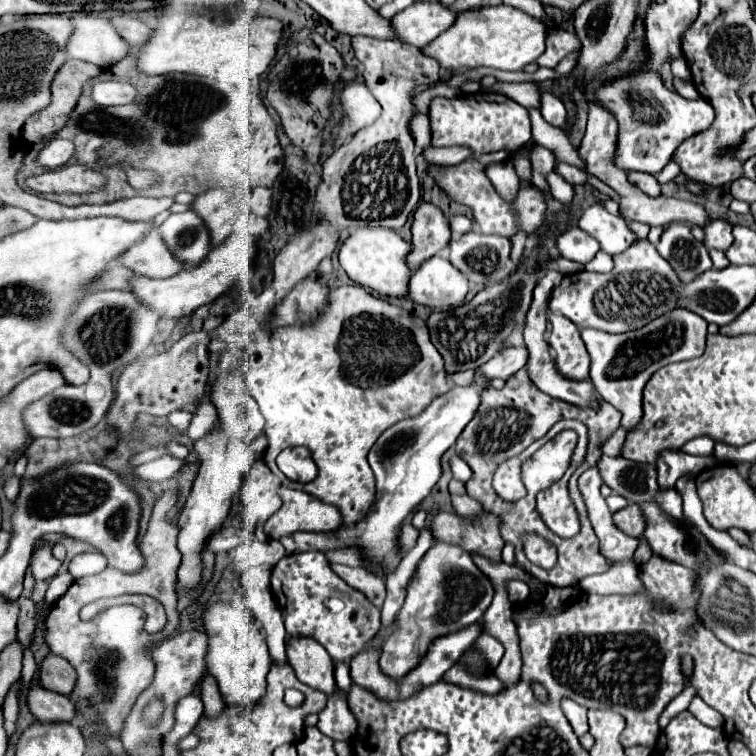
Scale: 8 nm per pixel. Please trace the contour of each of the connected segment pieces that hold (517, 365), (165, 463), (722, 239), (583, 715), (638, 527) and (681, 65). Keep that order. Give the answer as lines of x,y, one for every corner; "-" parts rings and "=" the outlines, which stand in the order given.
508,346
504,348
502,354
498,354
496,358
488,360
479,367
488,378
502,378
502,380
508,380
510,374
514,374
516,370
520,370
524,364
526,364
526,348
524,346
=
160,456
156,460
150,460
142,466
136,468
136,474
146,480
146,482
164,482
170,480
172,476
176,476
182,468
186,466
186,460
174,458
174,456
=
712,220
710,224
706,224
704,232
706,232
704,244
706,244
708,248
726,250
726,248
730,248
730,244
734,242
732,224
730,224
728,220
=
564,698
564,700
562,700
562,704
560,704
560,708
562,708
564,716
566,716
578,737
588,732
588,710
586,710
584,706
576,704
576,702
574,702
574,700
570,700
570,698
=
630,504
618,512
612,514
612,520
614,524
628,536
634,536
634,538
642,538
644,536
644,528
646,528
646,518
642,516
642,510
638,504
=
672,60
672,62
670,62
670,68
672,68
672,74
674,74
676,78
690,80
690,72
688,72
688,66
686,66
686,60

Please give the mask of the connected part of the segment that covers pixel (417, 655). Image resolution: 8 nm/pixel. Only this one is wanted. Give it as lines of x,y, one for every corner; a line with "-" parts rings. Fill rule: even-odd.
438,540
418,562
414,576
406,586
406,600
396,614
396,628
384,640
380,650
380,670
386,676
400,680
428,652
428,646
438,636
454,634
482,618
482,612
490,606
494,588
490,580
476,568
470,554
456,544

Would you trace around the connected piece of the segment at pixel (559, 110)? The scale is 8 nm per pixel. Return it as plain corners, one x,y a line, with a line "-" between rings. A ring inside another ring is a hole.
547,89
542,94
541,114
552,126
559,128
566,121
566,109
562,101
554,94
552,89

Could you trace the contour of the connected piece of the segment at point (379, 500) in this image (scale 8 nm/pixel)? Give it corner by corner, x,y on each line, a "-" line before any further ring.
454,386
450,392
438,396
420,416
406,418
394,426
390,426
370,448
368,464
376,476
376,500
370,512
358,520
358,524
342,524
334,532
296,532
280,540
286,548
286,554
310,552
310,550
342,550
356,546
364,550
366,562
380,566
384,576
392,574
402,560
404,550
400,546
400,530
410,512
418,508
418,504
430,494
432,486
442,476
442,454
456,442
464,426
472,420
474,412
480,404
480,388

